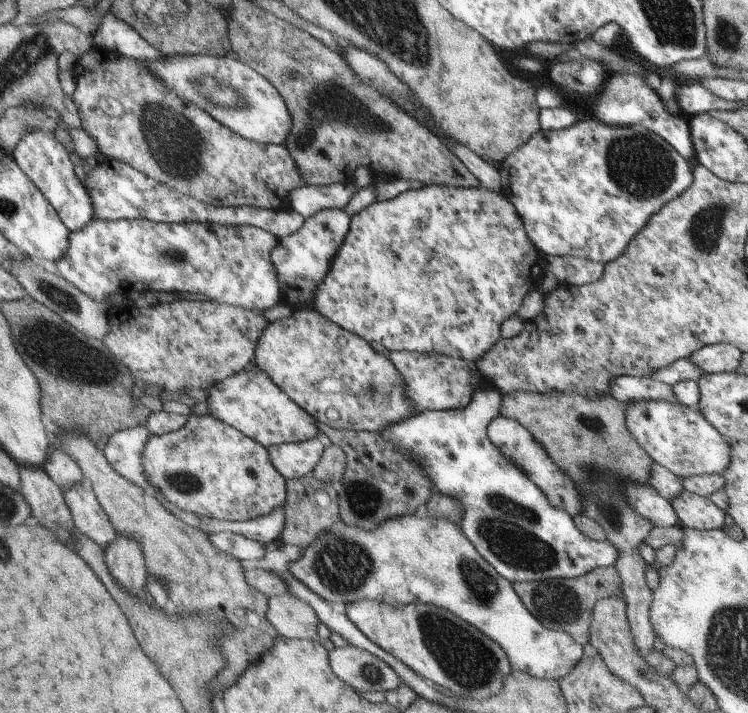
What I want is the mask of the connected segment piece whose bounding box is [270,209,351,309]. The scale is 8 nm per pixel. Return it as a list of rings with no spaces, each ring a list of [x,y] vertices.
[[[326,209],[311,216],[292,234],[279,240],[271,250],[271,259],[279,279],[280,303],[296,308],[299,305],[314,304],[317,287],[332,270],[343,241],[350,232],[351,215],[344,209]]]

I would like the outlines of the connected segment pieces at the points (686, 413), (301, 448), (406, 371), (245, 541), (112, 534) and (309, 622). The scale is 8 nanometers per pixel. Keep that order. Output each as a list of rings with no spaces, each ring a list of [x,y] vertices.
[[[642,401],[631,403],[624,412],[629,433],[654,461],[677,477],[722,474],[730,468],[732,440],[726,439],[722,432],[717,431],[697,407],[687,407],[680,402]]]
[[[314,437],[299,443],[272,445],[268,447],[268,452],[276,470],[290,480],[312,474],[324,449],[318,438]]]
[[[392,351],[390,357],[405,378],[407,399],[417,406],[418,412],[463,409],[471,404],[474,382],[472,370],[464,359],[432,353],[418,354],[416,351]]]
[[[212,533],[208,535],[212,544],[239,560],[260,560],[266,553],[260,540],[236,533]]]
[[[85,481],[68,487],[63,493],[80,532],[99,542],[105,550],[115,543],[118,530],[91,483]]]
[[[292,593],[268,597],[267,617],[284,638],[318,638],[317,628],[320,620],[315,610]]]

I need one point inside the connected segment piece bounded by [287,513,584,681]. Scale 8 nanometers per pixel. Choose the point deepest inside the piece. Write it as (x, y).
(414, 558)

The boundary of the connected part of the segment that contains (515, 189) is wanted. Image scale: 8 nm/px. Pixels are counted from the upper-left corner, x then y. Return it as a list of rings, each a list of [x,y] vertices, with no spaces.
[[[580,117],[576,124],[562,130],[543,131],[541,128],[534,133],[528,142],[513,150],[501,163],[499,163],[499,175],[502,179],[500,192],[515,205],[515,209],[520,214],[531,241],[540,250],[543,257],[580,257],[591,261],[599,262],[604,266],[621,256],[628,244],[634,240],[635,236],[648,224],[650,218],[662,210],[663,206],[679,196],[683,190],[688,188],[690,182],[694,180],[694,172],[691,170],[692,164],[682,157],[671,143],[660,138],[659,134],[648,130],[640,125],[624,126],[604,126],[602,122],[594,118]]]

